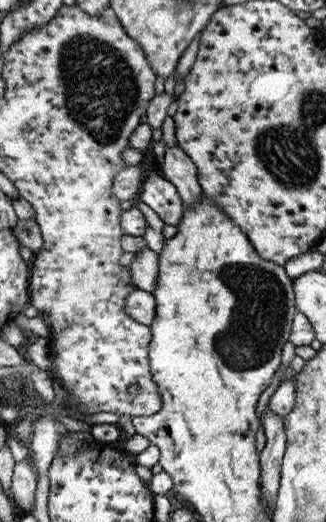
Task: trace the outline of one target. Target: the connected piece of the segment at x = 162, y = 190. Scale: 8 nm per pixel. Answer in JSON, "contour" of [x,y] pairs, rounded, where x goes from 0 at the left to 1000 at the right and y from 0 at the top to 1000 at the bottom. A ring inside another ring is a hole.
{"contour":[[[454,322],[439,341],[426,383],[506,427],[534,431],[558,416],[564,393],[540,362],[482,328]]]}

